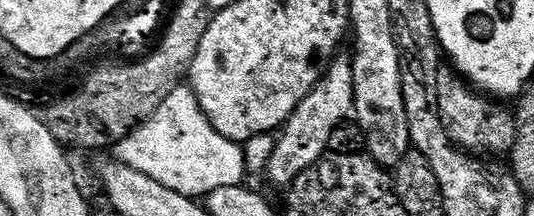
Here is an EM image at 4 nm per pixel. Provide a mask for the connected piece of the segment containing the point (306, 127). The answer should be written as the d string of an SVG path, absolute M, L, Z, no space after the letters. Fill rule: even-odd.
M338 54L332 60L326 74L316 82L315 87L306 95L305 101L284 124L265 172L275 184L289 187L305 169L311 168L316 161L324 158L333 130L352 114L355 101L352 58L343 54Z

